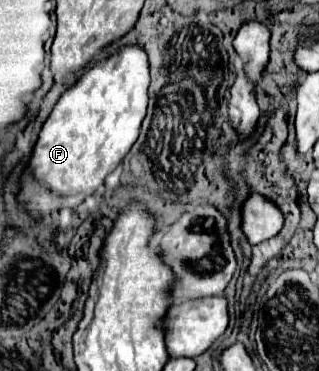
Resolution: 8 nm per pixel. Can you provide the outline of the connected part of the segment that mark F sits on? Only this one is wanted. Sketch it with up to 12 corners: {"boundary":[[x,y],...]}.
{"boundary":[[122,48],[60,96],[26,166],[58,210],[138,138],[146,52]]}

